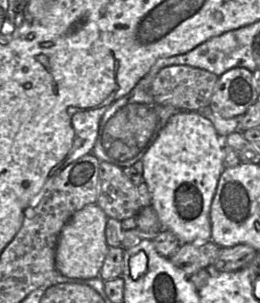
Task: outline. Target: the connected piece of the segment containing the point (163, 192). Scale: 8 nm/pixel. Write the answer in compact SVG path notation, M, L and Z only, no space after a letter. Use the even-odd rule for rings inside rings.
M181 110L170 117L142 158L143 178L151 194L151 206L154 208L163 229L171 231L180 244L212 241L210 208L218 180L225 168L222 138L225 137L220 137L213 124L198 111Z

